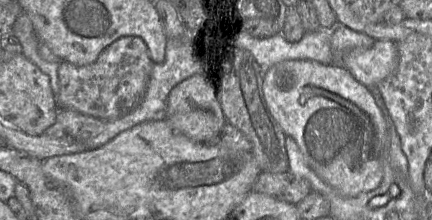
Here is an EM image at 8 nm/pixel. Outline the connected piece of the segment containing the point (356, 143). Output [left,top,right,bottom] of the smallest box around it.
[263,60,389,196]

